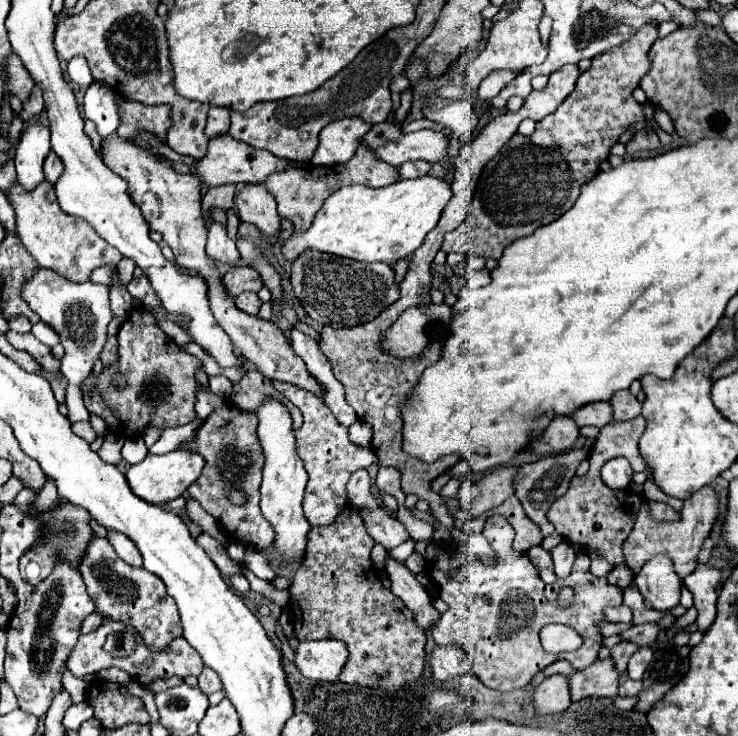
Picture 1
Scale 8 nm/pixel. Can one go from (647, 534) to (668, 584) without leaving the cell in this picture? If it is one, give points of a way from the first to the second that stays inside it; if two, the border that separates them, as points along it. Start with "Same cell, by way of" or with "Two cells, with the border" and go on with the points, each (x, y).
Two cells, with the border (633, 577), (636, 577), (645, 566), (645, 563), (649, 562), (654, 556), (664, 555), (672, 559), (677, 577), (680, 577), (683, 581)

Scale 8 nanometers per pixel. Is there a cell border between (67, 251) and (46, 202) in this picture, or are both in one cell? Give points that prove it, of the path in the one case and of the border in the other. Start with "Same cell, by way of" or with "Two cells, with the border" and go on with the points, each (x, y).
Same cell, by way of (44, 231)

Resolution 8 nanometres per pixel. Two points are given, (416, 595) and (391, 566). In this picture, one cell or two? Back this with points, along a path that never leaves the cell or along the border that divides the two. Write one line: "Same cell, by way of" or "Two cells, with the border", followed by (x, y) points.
Same cell, by way of (412, 584)

